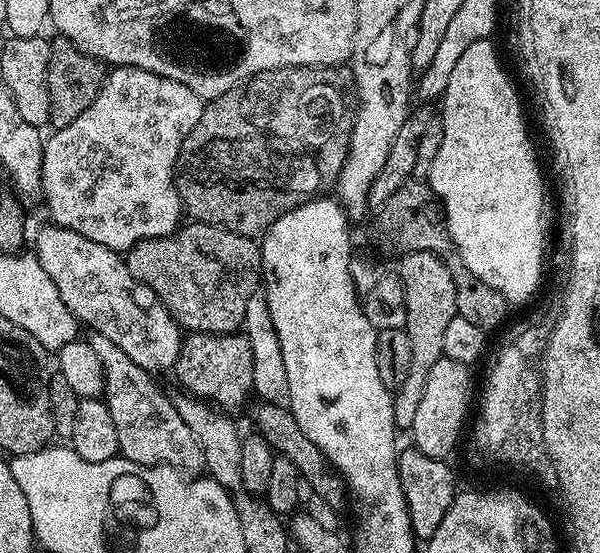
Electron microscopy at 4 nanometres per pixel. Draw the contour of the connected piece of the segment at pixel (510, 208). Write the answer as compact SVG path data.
M491 39L473 41L449 73L449 85L445 85L441 98L441 149L433 157L429 186L443 208L447 235L464 267L485 285L496 287L508 304L515 305L529 302L543 279L543 175L535 160L519 95L493 44Z

